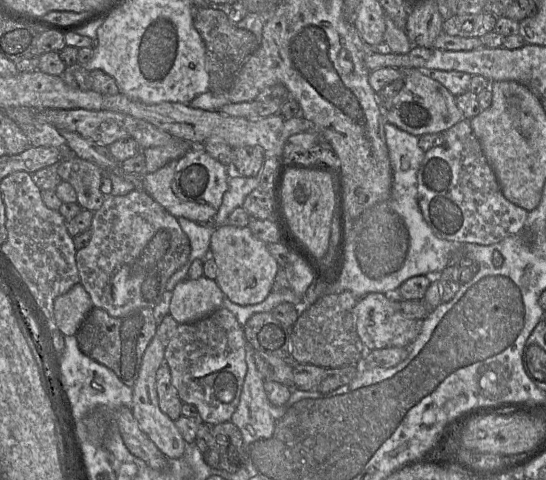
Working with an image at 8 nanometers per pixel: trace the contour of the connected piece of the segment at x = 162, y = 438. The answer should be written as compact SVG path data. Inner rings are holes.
M155 334L144 352L140 373L135 384L133 385L131 411L134 418L138 422L140 429L157 446L157 448L168 459L178 459L184 455L188 444L182 437L180 431L175 425L175 422L161 411L156 390L156 374L157 370L164 362L164 351L165 346Z

